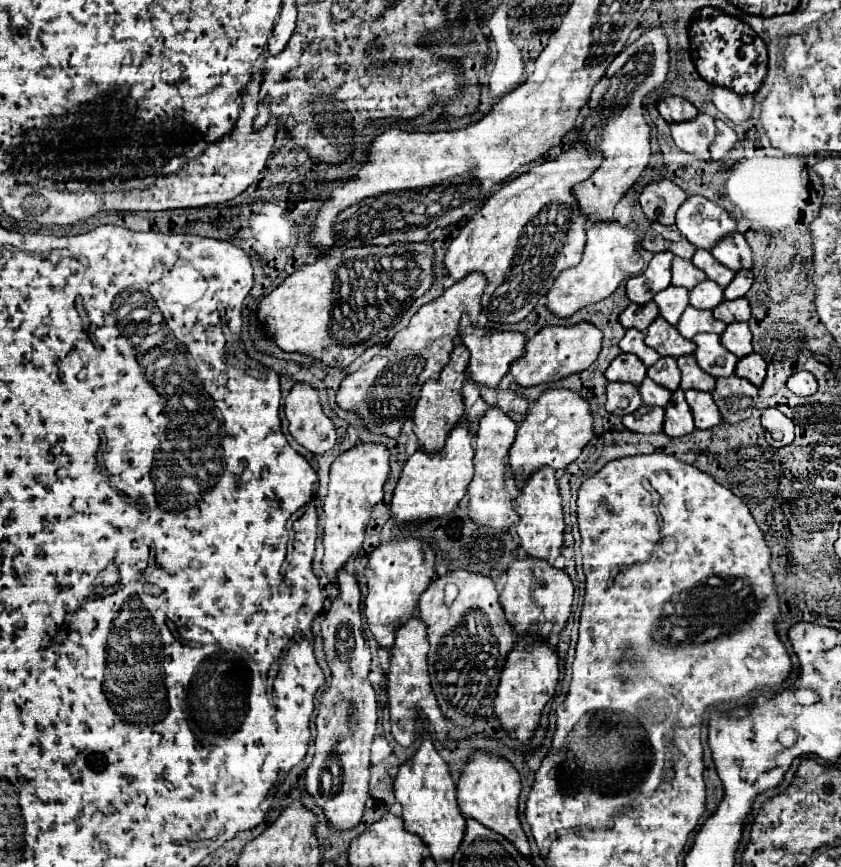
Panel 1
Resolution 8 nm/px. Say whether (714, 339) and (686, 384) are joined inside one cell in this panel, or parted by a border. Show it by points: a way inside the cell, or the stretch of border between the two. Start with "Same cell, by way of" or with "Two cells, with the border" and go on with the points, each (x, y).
Two cells, with the border (694, 355), (700, 368), (716, 379)

